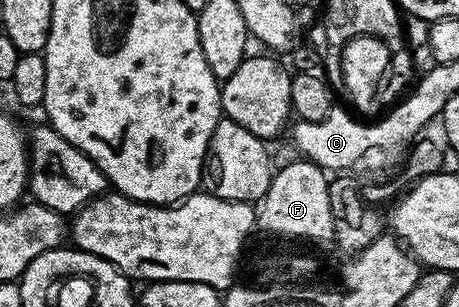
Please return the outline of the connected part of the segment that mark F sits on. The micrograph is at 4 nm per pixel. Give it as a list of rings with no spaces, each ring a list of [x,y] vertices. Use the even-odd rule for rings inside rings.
[[[297,158],[285,168],[276,168],[264,199],[258,204],[256,223],[259,231],[273,232],[276,236],[297,236],[300,240],[331,241],[334,237],[334,218],[330,214],[328,182],[329,177],[326,175],[325,169],[319,168],[311,160]]]

